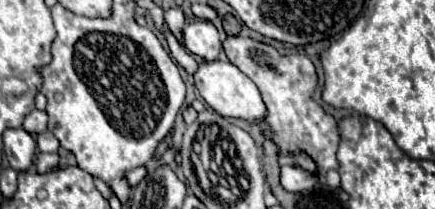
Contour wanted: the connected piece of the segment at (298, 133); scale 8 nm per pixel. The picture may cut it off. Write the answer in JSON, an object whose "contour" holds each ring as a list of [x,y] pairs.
{"contour":[[[226,37],[224,41],[224,51],[228,55],[228,59],[248,77],[254,79],[256,87],[262,93],[262,99],[268,107],[268,115],[266,115],[266,125],[270,125],[272,135],[270,139],[280,147],[280,165],[294,165],[300,169],[306,169],[314,175],[326,175],[330,169],[338,169],[340,163],[336,159],[336,149],[340,147],[340,131],[338,131],[338,123],[334,121],[334,117],[326,115],[326,111],[312,101],[312,91],[314,91],[314,65],[306,55],[281,55],[275,47],[270,44],[258,43],[252,41],[250,37]]]}

